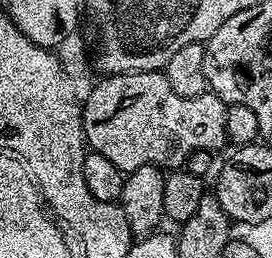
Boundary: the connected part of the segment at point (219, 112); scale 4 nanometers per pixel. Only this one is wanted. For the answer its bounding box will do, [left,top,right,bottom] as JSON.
[82,71,228,174]

